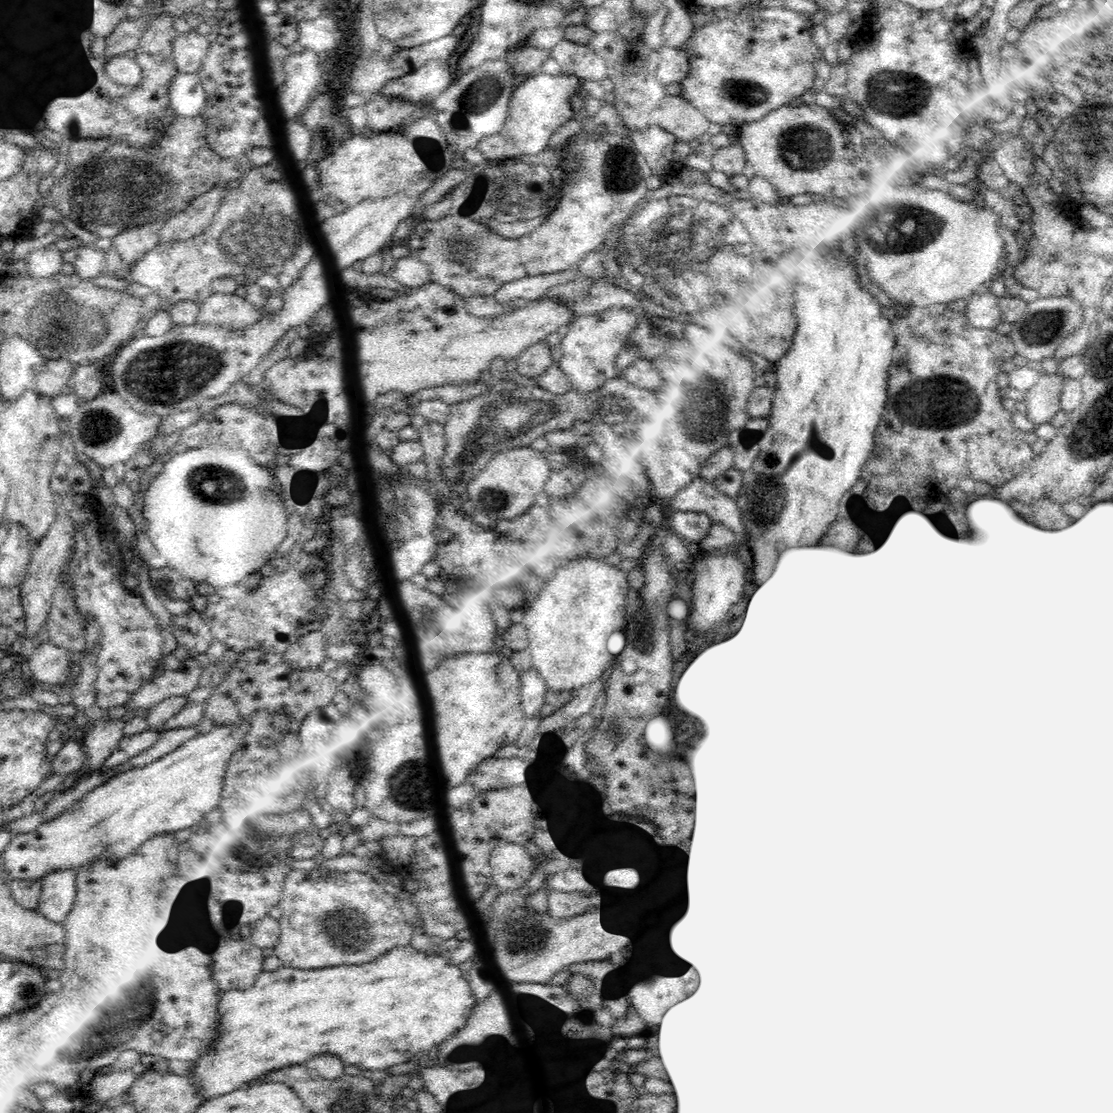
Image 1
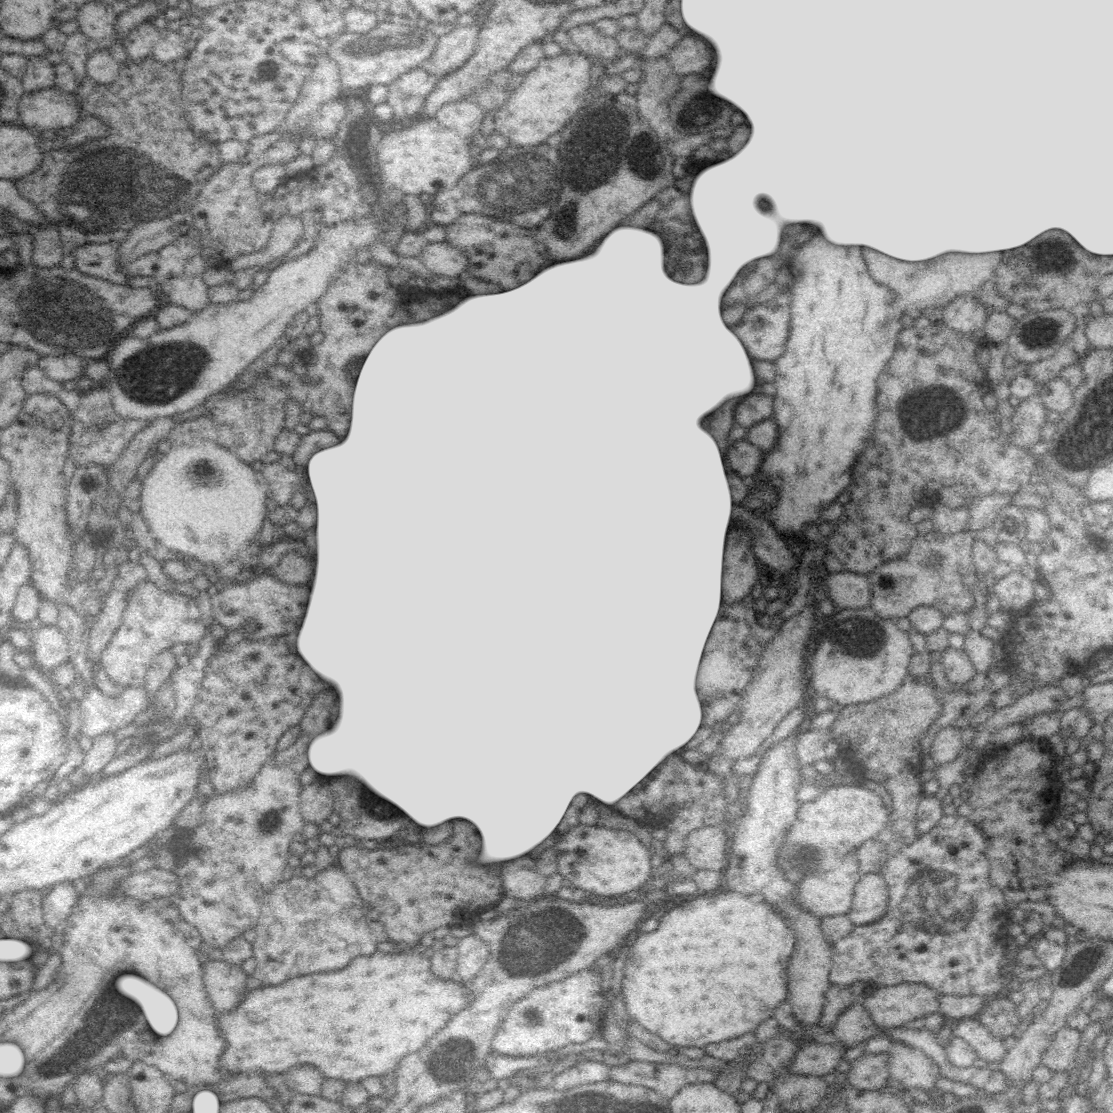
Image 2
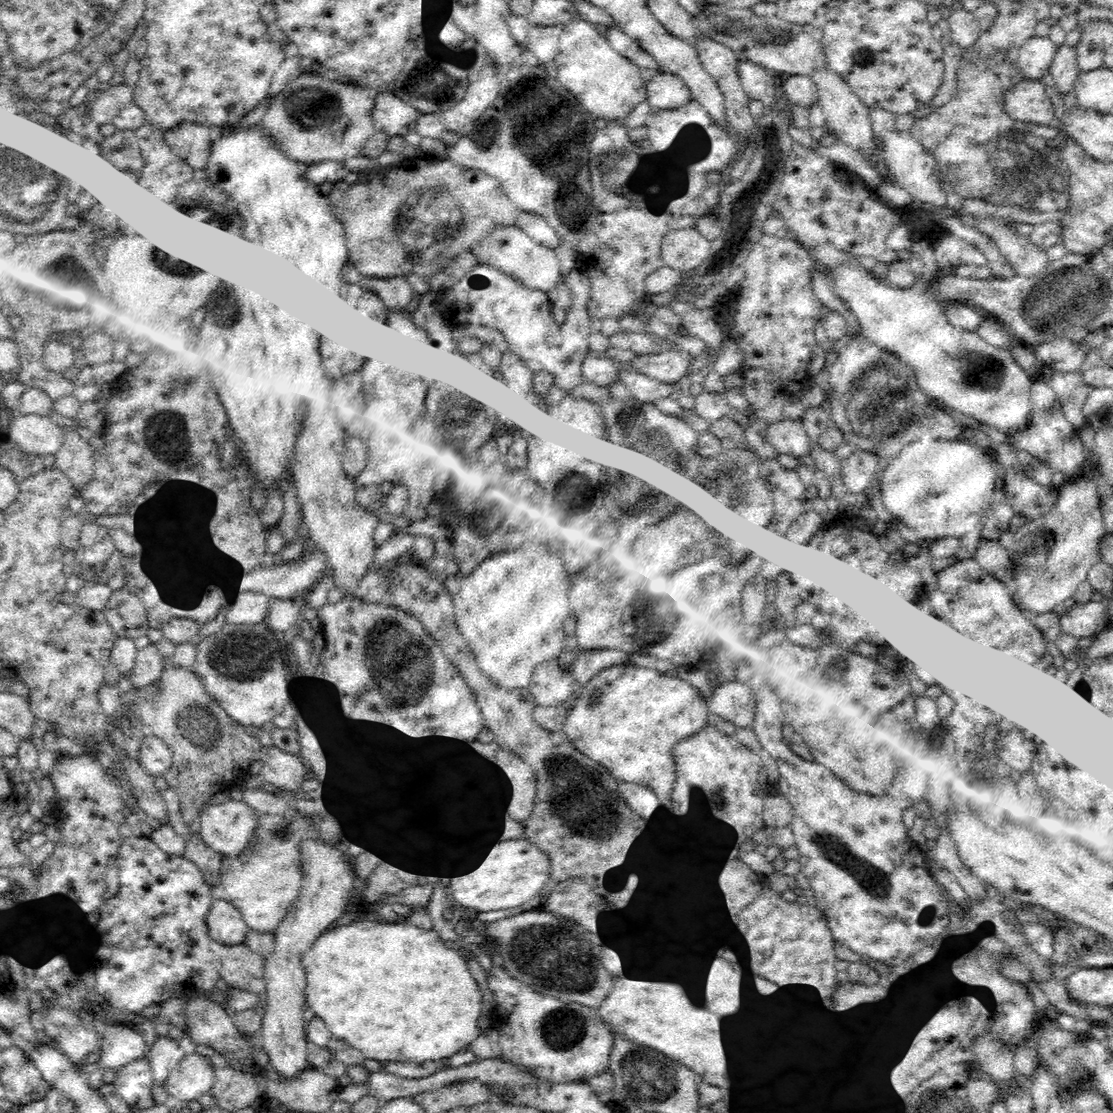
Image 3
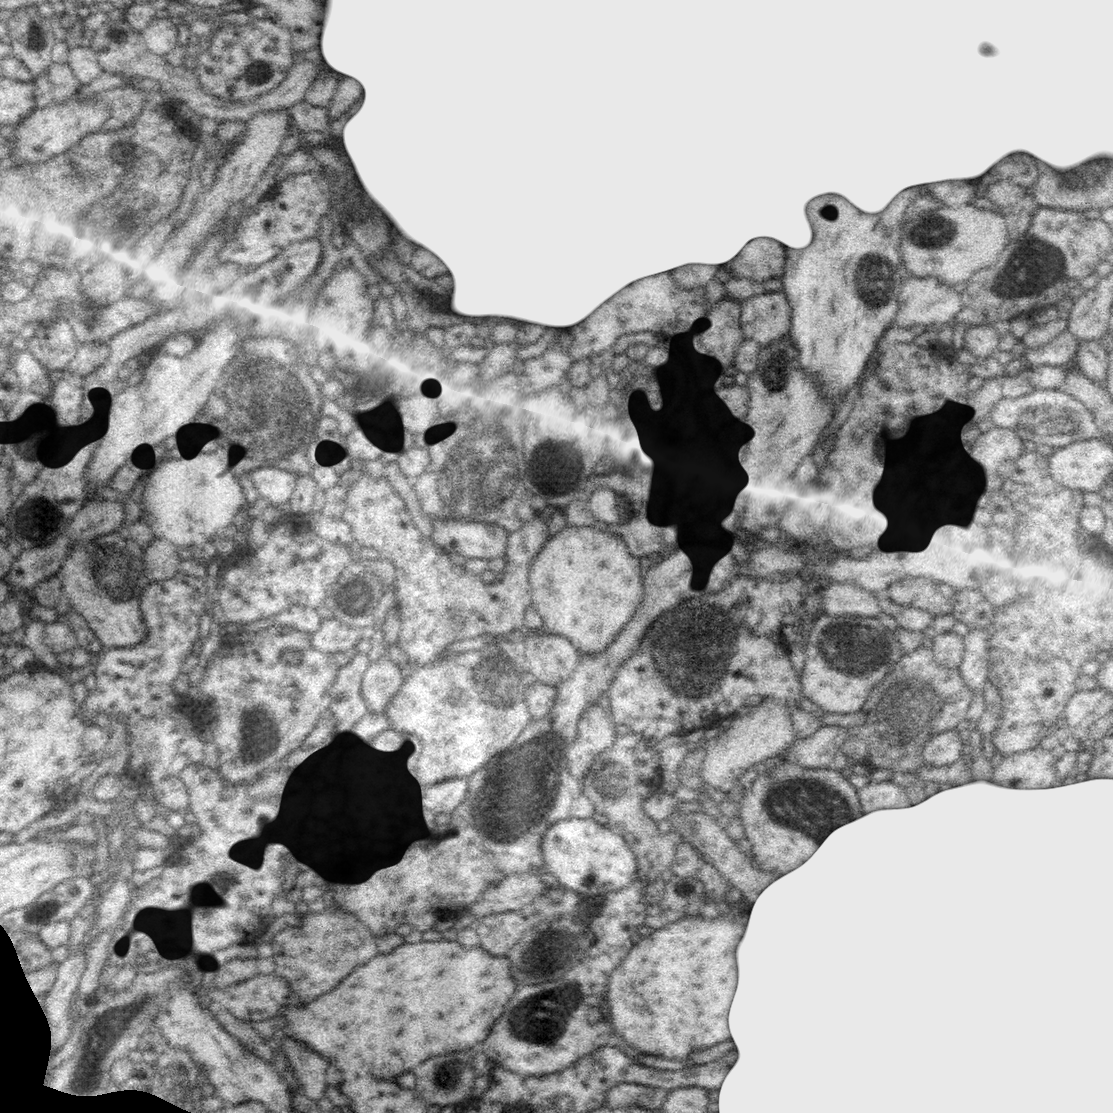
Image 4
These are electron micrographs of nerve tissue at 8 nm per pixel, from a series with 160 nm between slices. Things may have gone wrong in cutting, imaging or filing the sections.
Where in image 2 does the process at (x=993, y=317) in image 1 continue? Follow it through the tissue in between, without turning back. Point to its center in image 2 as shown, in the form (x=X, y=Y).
(x=966, y=315)

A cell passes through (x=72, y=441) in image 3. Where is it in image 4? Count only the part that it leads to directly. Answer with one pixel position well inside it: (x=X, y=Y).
(x=993, y=457)

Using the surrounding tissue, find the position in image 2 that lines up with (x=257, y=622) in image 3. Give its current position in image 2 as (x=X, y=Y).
(x=834, y=606)

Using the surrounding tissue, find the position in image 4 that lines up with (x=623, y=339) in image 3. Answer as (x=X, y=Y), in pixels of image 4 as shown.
(x=494, y=343)

